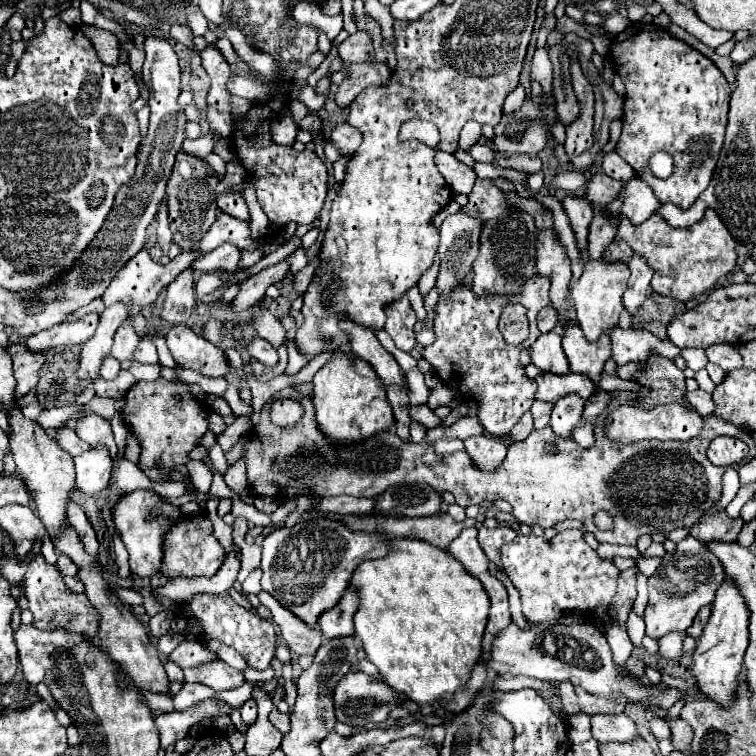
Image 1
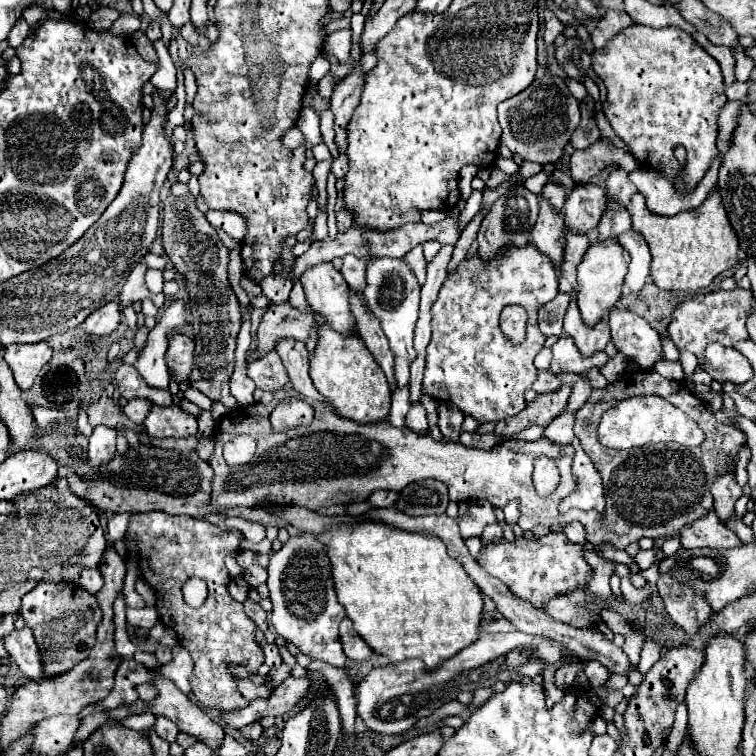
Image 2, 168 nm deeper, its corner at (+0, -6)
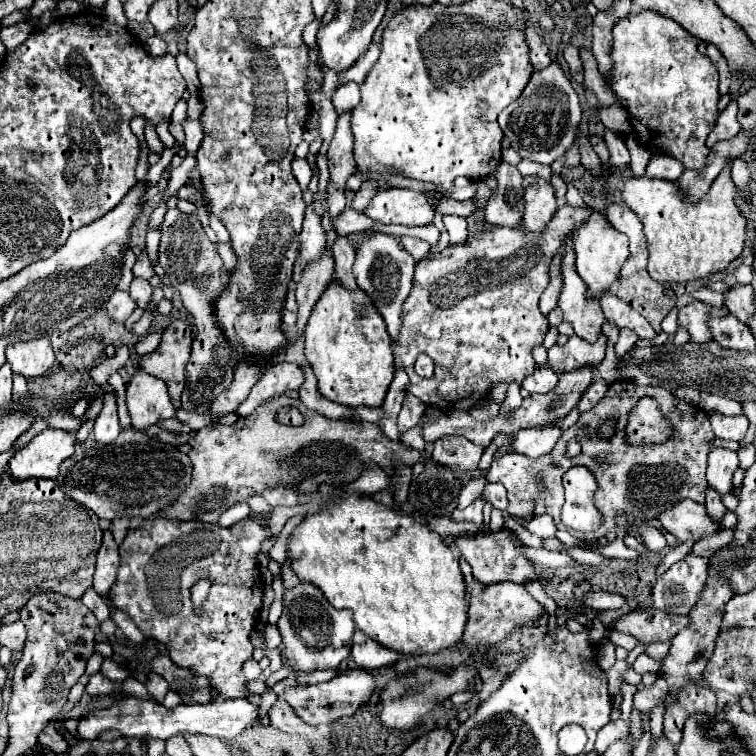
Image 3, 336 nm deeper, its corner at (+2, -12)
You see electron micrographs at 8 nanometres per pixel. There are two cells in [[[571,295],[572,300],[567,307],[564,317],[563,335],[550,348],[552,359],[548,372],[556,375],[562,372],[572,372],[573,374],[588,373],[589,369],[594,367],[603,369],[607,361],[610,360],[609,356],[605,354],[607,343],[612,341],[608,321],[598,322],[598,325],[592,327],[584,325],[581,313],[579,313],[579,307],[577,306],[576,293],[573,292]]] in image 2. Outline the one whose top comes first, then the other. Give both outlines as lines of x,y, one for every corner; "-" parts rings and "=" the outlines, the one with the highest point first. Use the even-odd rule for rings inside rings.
573,292
571,295
572,300
564,317
563,334
571,337
576,349
579,349
584,357
605,351
607,343
612,341
608,321
598,322
598,325
592,327
584,325
577,306
576,293
=
566,334
561,335
550,350
552,359
548,372
556,375
562,372
572,372
573,374
588,373
589,369
594,367
603,369
607,361
610,360
605,351
595,353
591,357
582,356
579,349
576,349
571,337

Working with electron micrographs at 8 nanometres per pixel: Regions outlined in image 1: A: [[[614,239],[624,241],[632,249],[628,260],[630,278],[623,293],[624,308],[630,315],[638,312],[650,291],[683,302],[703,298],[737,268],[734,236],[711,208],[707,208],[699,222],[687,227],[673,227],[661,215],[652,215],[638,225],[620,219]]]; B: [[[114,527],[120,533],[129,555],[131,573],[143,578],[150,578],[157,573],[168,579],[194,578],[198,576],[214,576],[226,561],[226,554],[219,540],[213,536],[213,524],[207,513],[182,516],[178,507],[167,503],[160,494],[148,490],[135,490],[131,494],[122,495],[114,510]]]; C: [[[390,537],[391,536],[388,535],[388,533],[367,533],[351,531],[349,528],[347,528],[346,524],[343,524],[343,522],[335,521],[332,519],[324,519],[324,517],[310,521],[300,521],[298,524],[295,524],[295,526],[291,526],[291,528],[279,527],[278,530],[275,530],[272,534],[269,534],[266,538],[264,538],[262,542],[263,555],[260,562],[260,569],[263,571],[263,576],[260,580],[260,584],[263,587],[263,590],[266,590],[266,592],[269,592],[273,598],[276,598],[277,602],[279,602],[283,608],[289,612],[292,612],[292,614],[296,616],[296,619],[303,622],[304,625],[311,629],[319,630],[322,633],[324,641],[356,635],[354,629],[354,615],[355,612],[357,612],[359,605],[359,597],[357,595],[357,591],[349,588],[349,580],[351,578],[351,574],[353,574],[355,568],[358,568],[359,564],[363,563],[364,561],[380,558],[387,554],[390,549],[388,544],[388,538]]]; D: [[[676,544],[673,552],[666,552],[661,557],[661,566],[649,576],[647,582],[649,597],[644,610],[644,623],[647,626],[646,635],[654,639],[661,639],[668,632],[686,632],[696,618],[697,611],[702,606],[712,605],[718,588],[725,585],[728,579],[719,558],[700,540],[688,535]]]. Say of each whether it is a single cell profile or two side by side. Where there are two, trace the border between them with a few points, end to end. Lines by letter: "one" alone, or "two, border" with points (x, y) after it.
A: two, border (632, 251), (634, 250), (639, 253), (653, 270), (649, 283), (652, 290)
B: two, border (182, 517), (177, 519), (164, 533), (160, 572)
C: two, border (348, 587), (340, 599), (318, 618), (318, 629)
D: one

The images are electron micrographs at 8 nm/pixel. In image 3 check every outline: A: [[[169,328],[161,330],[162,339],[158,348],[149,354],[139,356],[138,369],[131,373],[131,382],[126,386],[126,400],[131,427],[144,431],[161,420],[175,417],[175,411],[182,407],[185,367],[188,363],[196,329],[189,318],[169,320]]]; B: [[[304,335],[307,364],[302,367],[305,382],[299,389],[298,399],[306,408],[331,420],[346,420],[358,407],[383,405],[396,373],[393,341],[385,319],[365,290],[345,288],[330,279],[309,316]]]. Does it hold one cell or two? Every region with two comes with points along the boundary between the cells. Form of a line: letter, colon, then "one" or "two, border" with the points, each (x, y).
A: two, border (138, 369), (140, 368), (154, 375), (164, 383), (175, 410)
B: two, border (307, 363), (317, 380), (318, 390), (329, 399), (353, 409)

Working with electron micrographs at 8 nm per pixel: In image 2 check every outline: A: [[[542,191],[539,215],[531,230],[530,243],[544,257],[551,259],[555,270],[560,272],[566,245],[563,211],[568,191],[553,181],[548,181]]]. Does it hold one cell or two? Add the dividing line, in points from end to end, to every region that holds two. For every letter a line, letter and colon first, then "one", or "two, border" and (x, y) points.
A: two, border (540, 197), (555, 210), (562, 212)

